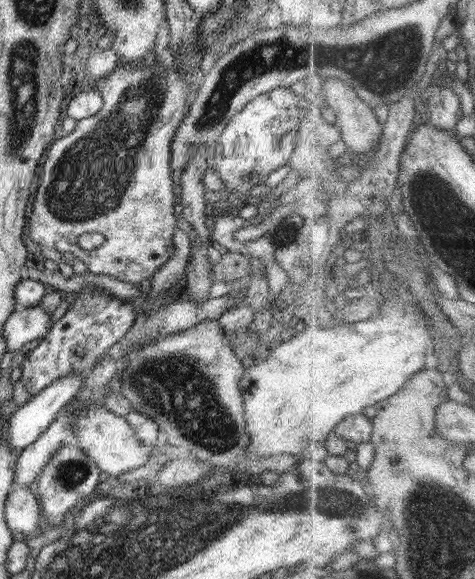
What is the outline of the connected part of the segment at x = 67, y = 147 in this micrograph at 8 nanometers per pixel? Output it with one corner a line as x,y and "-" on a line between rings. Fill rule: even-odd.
150,60
140,66
132,66
131,64
122,63
117,69
114,69
109,75
102,77
97,81
96,89
100,91
103,99
103,107
99,113
95,113
93,117
87,117
79,121
75,130
67,136
55,140
50,146
48,153
43,163
43,173
41,173
41,185
35,193
35,201
33,201
33,211
29,217
29,237
31,241
38,244
40,247
57,250
64,253
71,253
73,257
80,259
87,264
87,271
95,275
108,275
124,281
125,283
138,284
145,279
150,279
153,274
163,266
169,258
175,253
175,246
173,244
173,234
176,229
177,216
175,216
175,189
173,189
172,168
170,164
171,158
171,142
176,135
176,128
181,125
185,116
187,116
187,99
192,91
190,90
190,83
186,78
185,72
177,70
177,65
171,69
165,68
165,65
160,61
-
83,233
101,233
106,237
104,243
93,250
81,249
78,238

